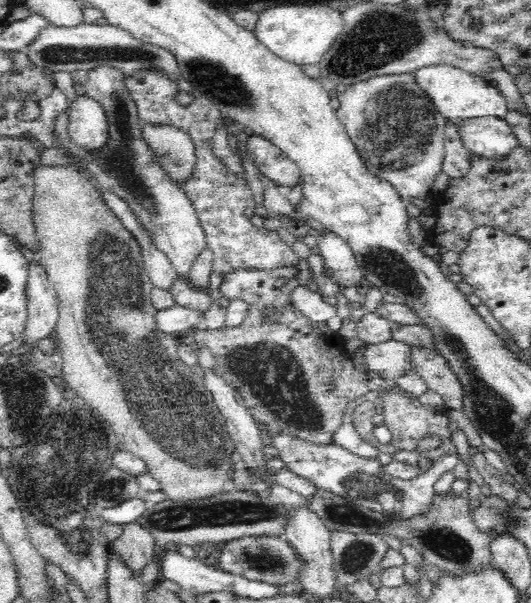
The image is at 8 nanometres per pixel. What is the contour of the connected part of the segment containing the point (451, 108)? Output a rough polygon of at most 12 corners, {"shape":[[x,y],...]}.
{"shape":[[434,64],[417,83],[446,118],[505,118],[507,97],[482,77]]}

